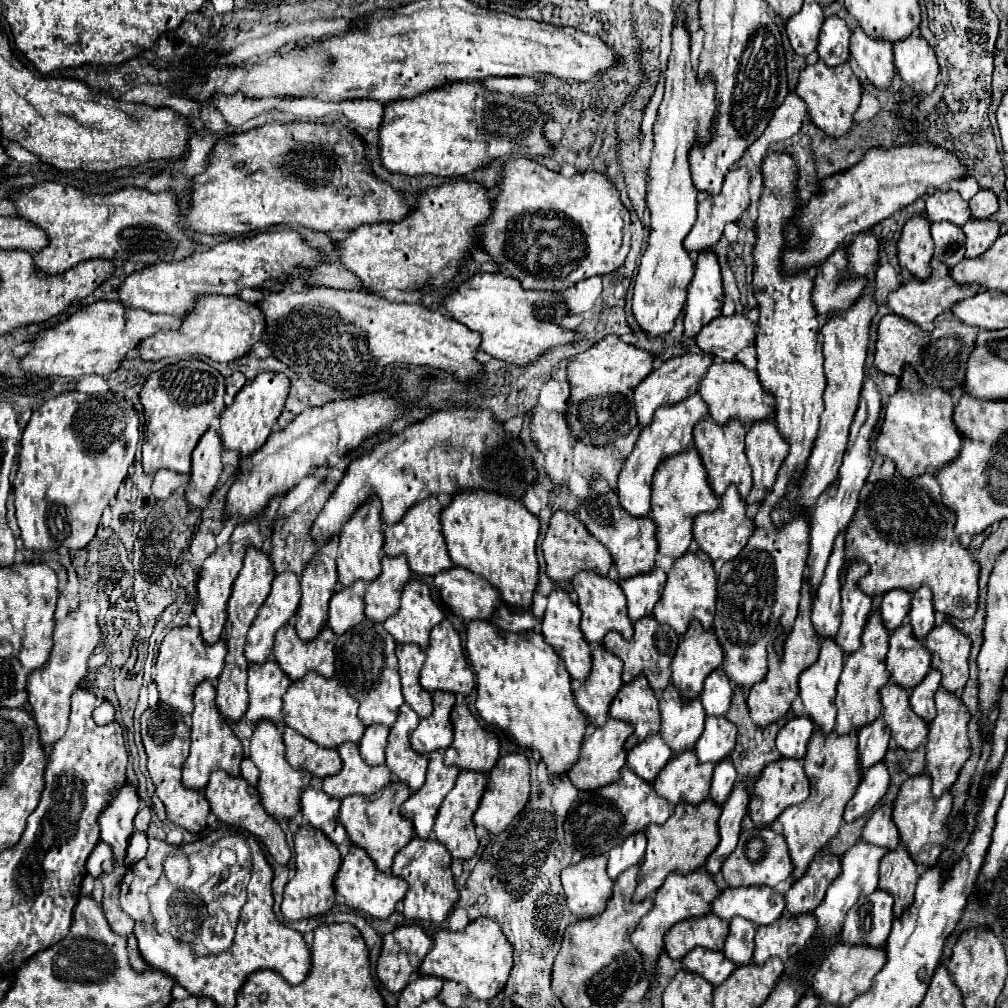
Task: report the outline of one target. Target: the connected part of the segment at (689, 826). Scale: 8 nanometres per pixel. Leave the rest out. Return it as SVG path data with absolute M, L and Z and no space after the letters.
M706 799L700 805L688 805L688 803L678 803L674 807L674 813L668 817L664 825L648 825L646 827L646 837L648 837L648 847L644 855L644 863L640 867L638 875L638 887L634 893L634 901L642 901L644 897L654 895L668 873L680 871L688 873L694 869L700 869L708 855L716 849L718 845L718 817L720 817L720 805L714 803L712 799Z

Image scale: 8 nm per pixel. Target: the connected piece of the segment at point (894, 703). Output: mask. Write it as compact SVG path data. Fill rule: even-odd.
M890 681L880 691L880 697L882 697L882 715L888 723L890 735L894 737L896 745L904 747L906 751L918 749L926 741L928 725L912 711L906 689Z

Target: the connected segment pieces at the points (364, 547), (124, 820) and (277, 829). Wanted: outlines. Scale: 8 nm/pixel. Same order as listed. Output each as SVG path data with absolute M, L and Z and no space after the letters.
M370 495L368 501L364 501L356 513L350 517L350 521L340 531L340 543L338 543L338 581L340 585L350 585L356 579L372 581L376 575L380 575L380 559L382 559L382 545L384 545L384 521L380 517L380 499L376 495Z
M124 785L112 793L108 807L102 811L98 823L102 829L102 841L112 847L114 859L126 857L126 847L130 835L134 833L134 817L140 807L140 797L136 787Z
M216 769L216 771L212 771L212 777L208 779L208 785L204 787L204 793L206 793L206 799L210 803L212 813L222 823L236 825L236 827L242 827L242 829L250 831L268 849L268 853L274 857L274 861L278 865L286 865L288 863L290 849L288 849L288 843L286 843L284 829L264 811L264 807L260 805L260 795L258 795L254 785L250 785L244 777L232 777L232 775Z

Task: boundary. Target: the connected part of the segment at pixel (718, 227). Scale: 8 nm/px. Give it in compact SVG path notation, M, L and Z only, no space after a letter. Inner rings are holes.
M738 167L734 171L728 171L728 175L724 179L724 185L722 185L722 191L718 195L710 195L708 199L704 199L704 201L698 203L698 219L696 219L692 231L688 233L686 241L684 241L684 245L688 247L688 251L698 251L700 247L714 247L720 241L726 223L736 221L736 219L742 217L742 213L750 205L748 183L750 183L750 175L748 175L746 167Z

